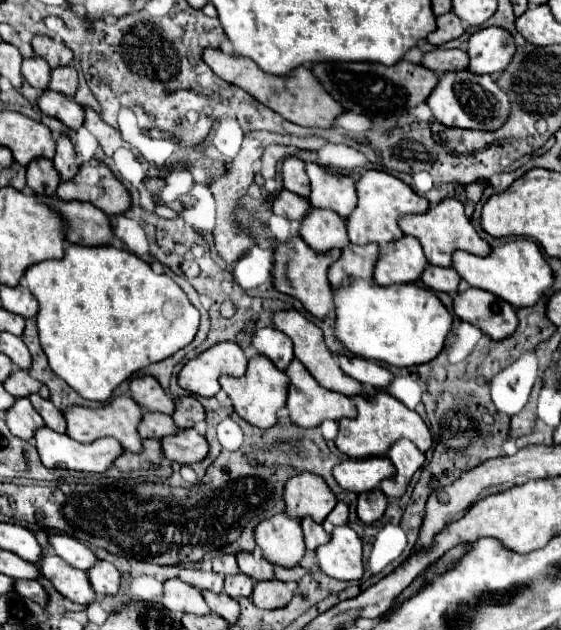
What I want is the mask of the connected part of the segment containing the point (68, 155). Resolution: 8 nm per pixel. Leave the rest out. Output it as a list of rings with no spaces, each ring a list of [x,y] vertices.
[[[61,136],[59,142],[57,142],[57,154],[53,158],[53,166],[59,172],[61,182],[73,180],[77,170],[79,170],[77,158],[75,158],[75,148],[73,148],[73,144],[67,136]]]

